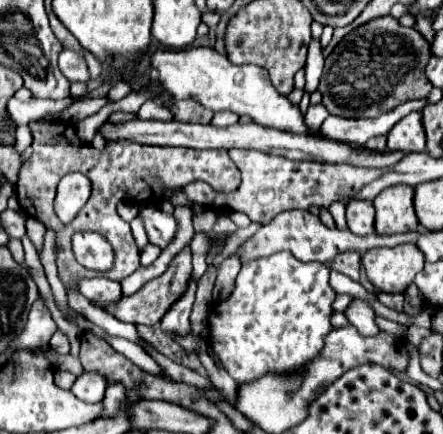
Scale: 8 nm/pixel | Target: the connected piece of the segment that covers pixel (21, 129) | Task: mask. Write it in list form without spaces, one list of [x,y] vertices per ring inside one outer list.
[[[18,125],[16,127],[16,151],[24,153],[32,143],[32,133],[28,129],[28,125]]]

